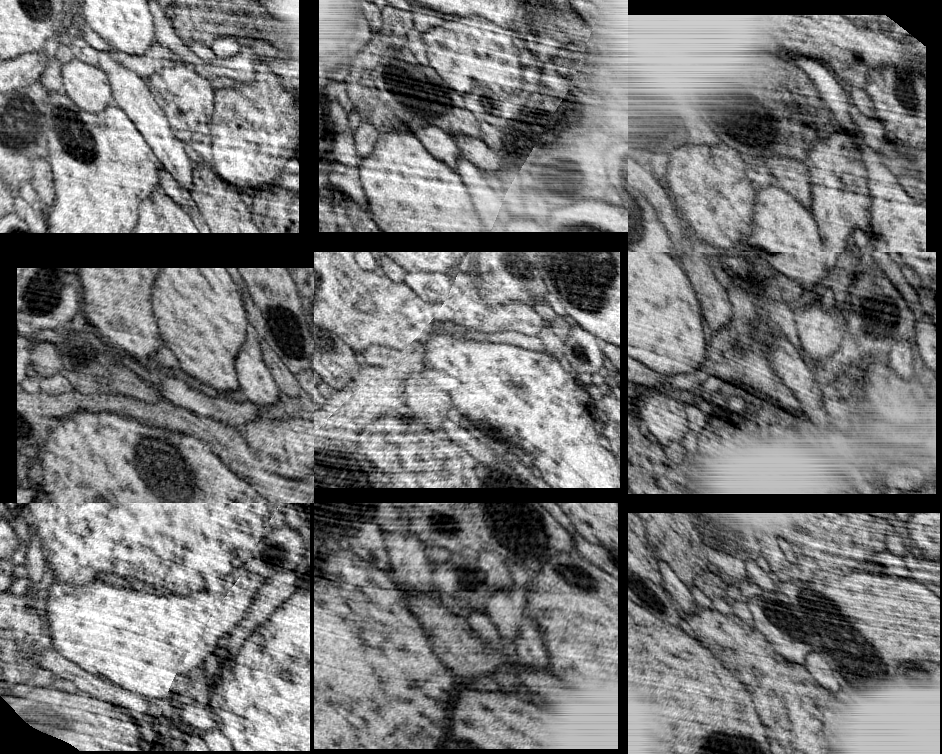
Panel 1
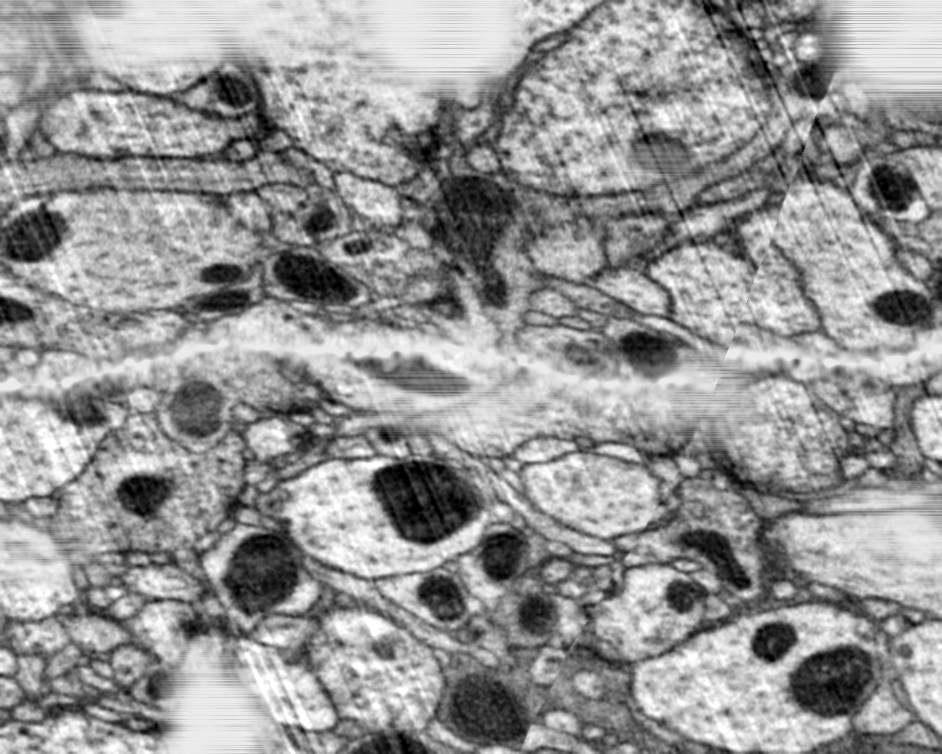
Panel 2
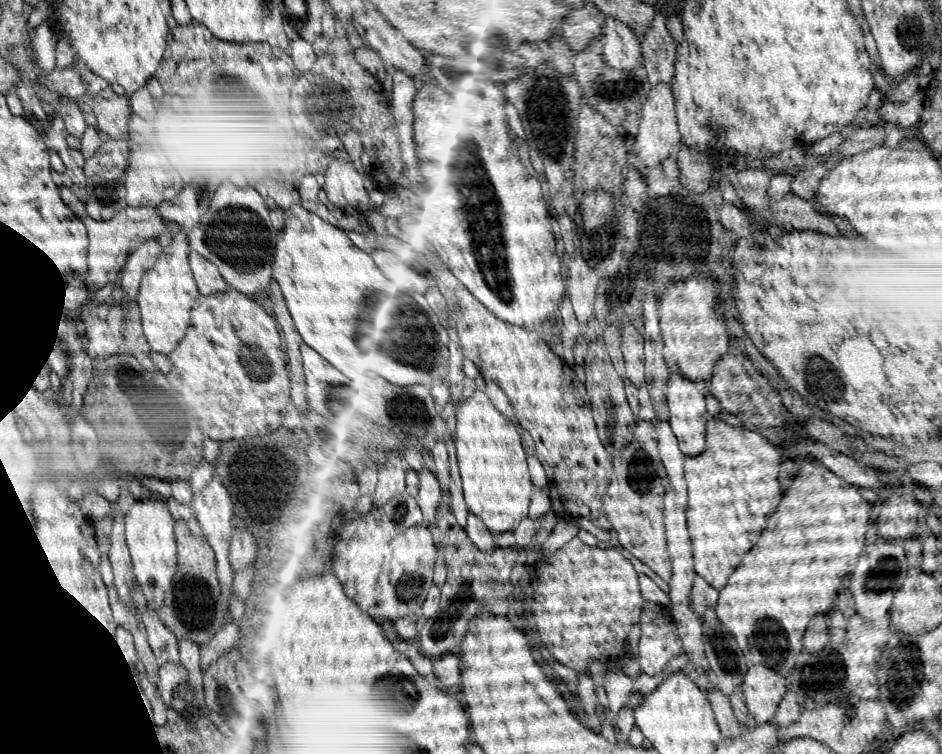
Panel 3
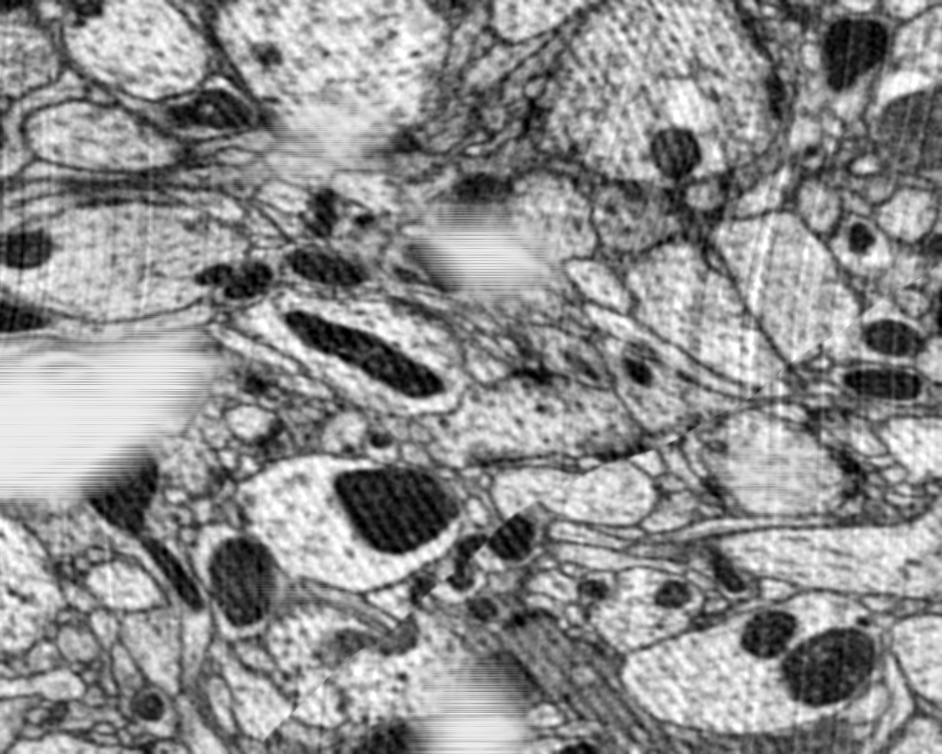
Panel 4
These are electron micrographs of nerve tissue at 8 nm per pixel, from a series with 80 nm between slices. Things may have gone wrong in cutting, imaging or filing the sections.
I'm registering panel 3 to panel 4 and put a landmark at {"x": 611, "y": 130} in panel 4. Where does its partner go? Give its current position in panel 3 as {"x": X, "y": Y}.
{"x": 789, "y": 316}

